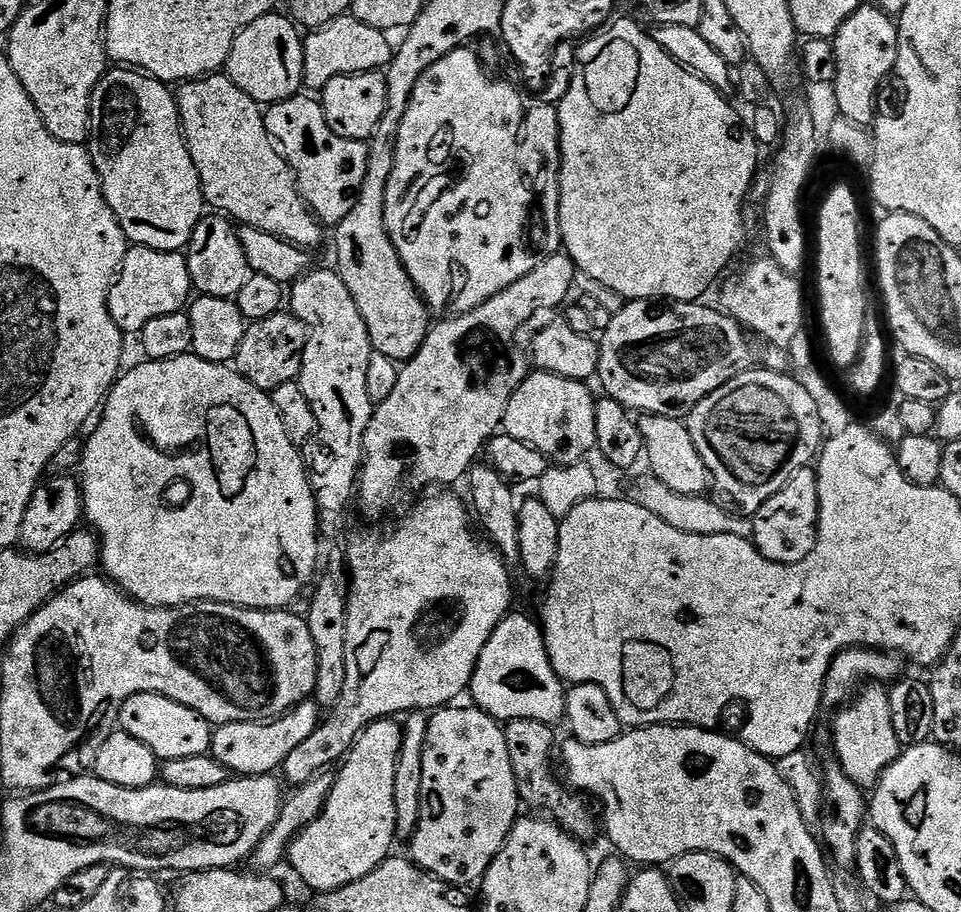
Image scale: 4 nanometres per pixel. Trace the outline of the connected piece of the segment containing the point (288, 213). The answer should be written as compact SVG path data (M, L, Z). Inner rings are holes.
M209 74L199 80L181 83L175 98L180 111L180 127L184 129L184 140L188 143L190 158L194 158L194 166L198 170L205 205L239 222L243 227L274 234L302 249L313 250L312 248L318 247L324 240L325 229L304 203L300 187L296 185L295 172L285 160L284 153L268 135L261 105L238 90L238 86L234 86L234 82L224 74Z

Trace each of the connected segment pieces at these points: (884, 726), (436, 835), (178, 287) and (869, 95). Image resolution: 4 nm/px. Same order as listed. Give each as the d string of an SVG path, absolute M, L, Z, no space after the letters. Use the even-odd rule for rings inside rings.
M868 686L851 702L835 713L832 732L836 735L838 766L862 790L875 789L886 769L900 757L902 746L894 734L894 718L890 714L888 692L880 686Z
M449 706L433 711L428 722L428 733L422 754L422 790L420 791L420 818L418 821L420 833L412 840L410 859L413 864L423 868L429 876L434 876L437 880L449 886L464 886L460 884L472 884L475 880L476 883L483 881L485 874L488 873L488 868L496 860L496 855L504 849L504 844L511 836L512 828L521 815L520 803L522 803L522 797L520 787L516 785L516 775L510 758L510 746L506 746L506 734L501 721L495 720L490 713L483 712L481 708L475 706L469 706L469 708L456 707L460 706Z
M132 246L124 255L119 273L108 291L108 309L121 332L138 334L146 326L146 322L162 318L162 314L185 311L193 292L188 262L180 252Z
M861 6L837 30L834 43L838 54L838 78L834 85L836 108L843 119L861 126L871 125L878 111L876 91L885 87L892 75L900 49L897 21L875 6Z

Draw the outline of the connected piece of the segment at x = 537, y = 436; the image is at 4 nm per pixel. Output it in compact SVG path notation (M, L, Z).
M533 371L514 390L510 402L506 406L503 431L513 436L515 440L521 440L536 448L543 456L548 457L553 465L578 464L585 459L588 451L596 448L596 406L597 397L592 397L589 385L583 380L571 380L562 378L553 372Z

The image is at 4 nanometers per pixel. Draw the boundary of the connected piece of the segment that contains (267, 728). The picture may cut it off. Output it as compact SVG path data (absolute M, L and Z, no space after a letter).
M305 702L275 720L222 724L212 733L210 754L237 777L270 776L283 769L290 753L298 750L298 746L302 746L302 742L306 742L306 738L310 738L321 723L321 709L315 703Z

